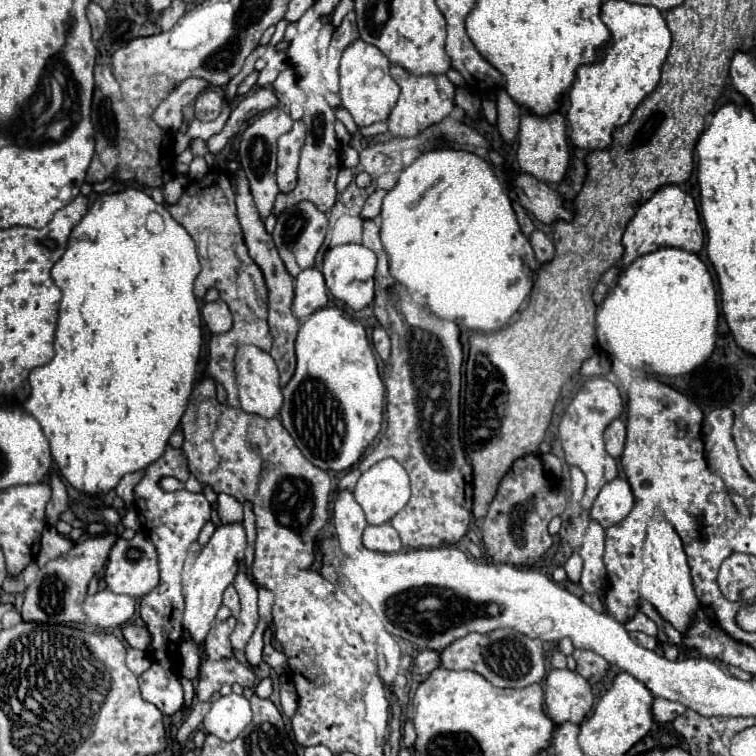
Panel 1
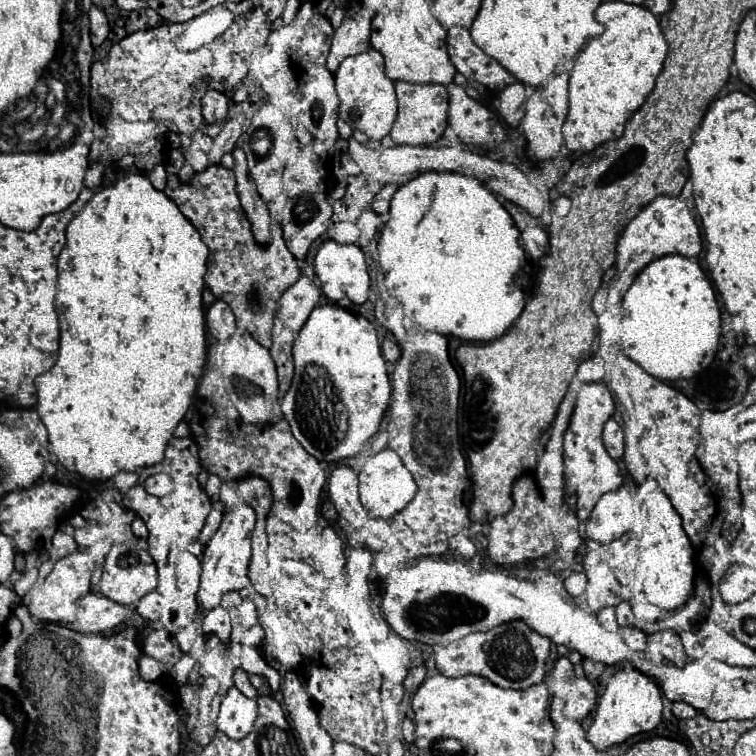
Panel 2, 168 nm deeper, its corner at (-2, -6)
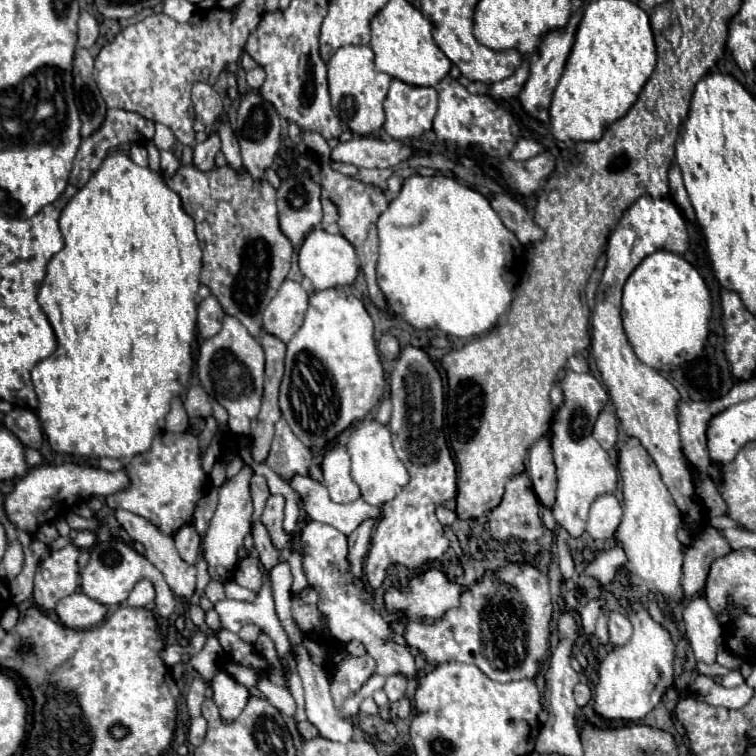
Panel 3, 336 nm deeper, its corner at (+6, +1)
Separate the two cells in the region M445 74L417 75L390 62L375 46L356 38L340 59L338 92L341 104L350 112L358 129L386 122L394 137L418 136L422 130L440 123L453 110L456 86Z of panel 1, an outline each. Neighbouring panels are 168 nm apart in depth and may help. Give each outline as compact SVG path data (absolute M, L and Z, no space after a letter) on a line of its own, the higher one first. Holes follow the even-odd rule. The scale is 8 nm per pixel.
M356 38L342 54L339 87L341 104L350 112L358 129L372 126L376 122L386 122L400 95L397 82L391 76L387 56L361 38Z
M398 64L390 65L390 73L400 89L397 103L394 104L386 121L393 137L418 136L427 127L442 122L456 105L454 101L456 86L445 74L412 74Z

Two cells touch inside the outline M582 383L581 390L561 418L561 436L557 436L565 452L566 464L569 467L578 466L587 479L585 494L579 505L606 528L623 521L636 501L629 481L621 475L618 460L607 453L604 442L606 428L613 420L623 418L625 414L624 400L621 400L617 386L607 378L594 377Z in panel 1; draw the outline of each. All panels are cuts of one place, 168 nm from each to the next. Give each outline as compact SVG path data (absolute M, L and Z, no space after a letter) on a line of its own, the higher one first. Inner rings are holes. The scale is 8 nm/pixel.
M594 377L583 380L582 383L581 390L577 392L577 396L567 406L567 410L561 418L561 424L559 424L561 436L557 436L565 452L566 464L569 467L578 466L587 479L585 494L579 504L586 513L593 507L603 486L621 476L618 460L607 453L604 432L613 420L623 418L625 411L623 410L624 400L621 400L617 386L613 382L609 382L607 378Z
M621 475L603 486L588 513L606 528L623 521L635 501L629 481Z

